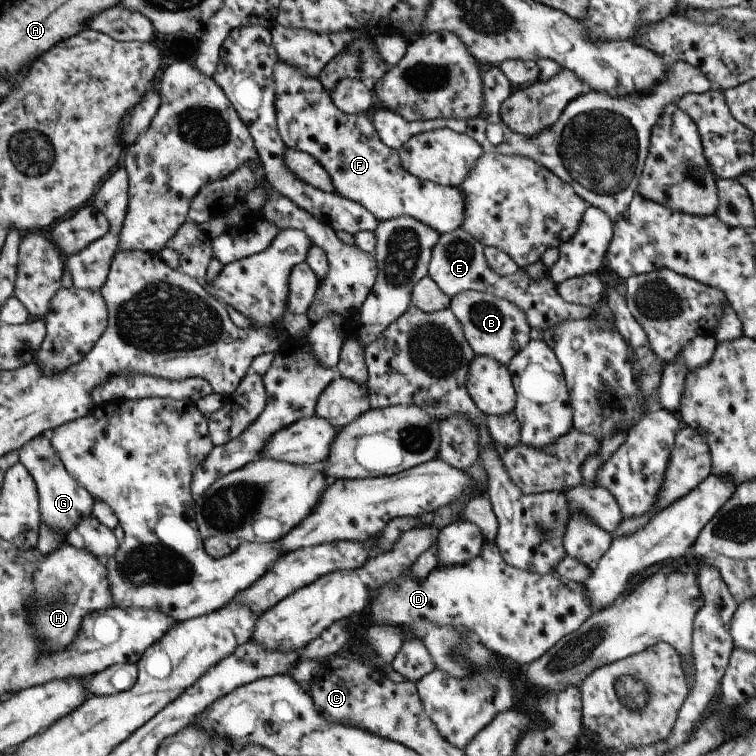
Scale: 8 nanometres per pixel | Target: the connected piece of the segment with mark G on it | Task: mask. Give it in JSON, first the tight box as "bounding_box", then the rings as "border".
{"bounding_box":[17,433,93,533],"border":[[[43,433],[35,435],[17,451],[18,462],[25,467],[36,486],[40,523],[50,529],[67,533],[81,517],[91,515],[93,497],[67,472],[47,436]]]}

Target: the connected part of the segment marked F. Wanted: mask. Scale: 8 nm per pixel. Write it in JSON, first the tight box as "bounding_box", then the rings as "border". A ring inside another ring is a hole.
{"bounding_box":[272,59,464,233],"border":[[[277,59],[275,64],[272,66],[273,82],[274,82],[274,109],[275,109],[275,120],[276,129],[284,141],[285,146],[289,149],[297,149],[298,151],[306,152],[310,154],[319,164],[325,169],[325,172],[329,175],[332,185],[334,186],[335,193],[339,196],[343,196],[352,200],[353,202],[364,206],[378,221],[384,221],[387,219],[394,219],[398,216],[410,216],[411,218],[417,219],[419,222],[423,221],[427,226],[434,228],[438,233],[446,233],[455,229],[458,229],[462,225],[464,219],[464,192],[457,187],[446,187],[441,186],[429,181],[424,181],[409,174],[404,168],[401,168],[398,151],[385,146],[381,139],[377,136],[377,132],[373,128],[372,121],[369,119],[369,115],[364,114],[349,114],[339,110],[330,99],[329,92],[327,92],[322,86],[317,77],[310,77],[306,75],[300,68],[295,68],[290,64],[287,64],[281,59]]]}

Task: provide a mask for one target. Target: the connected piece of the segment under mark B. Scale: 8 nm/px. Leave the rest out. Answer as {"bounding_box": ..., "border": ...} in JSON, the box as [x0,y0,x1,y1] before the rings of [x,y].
{"bounding_box":[448,290,531,366],"border":[[[474,290],[458,292],[450,298],[448,309],[459,321],[463,336],[475,355],[490,356],[508,366],[513,356],[531,340],[530,326],[523,311],[492,294]]]}

